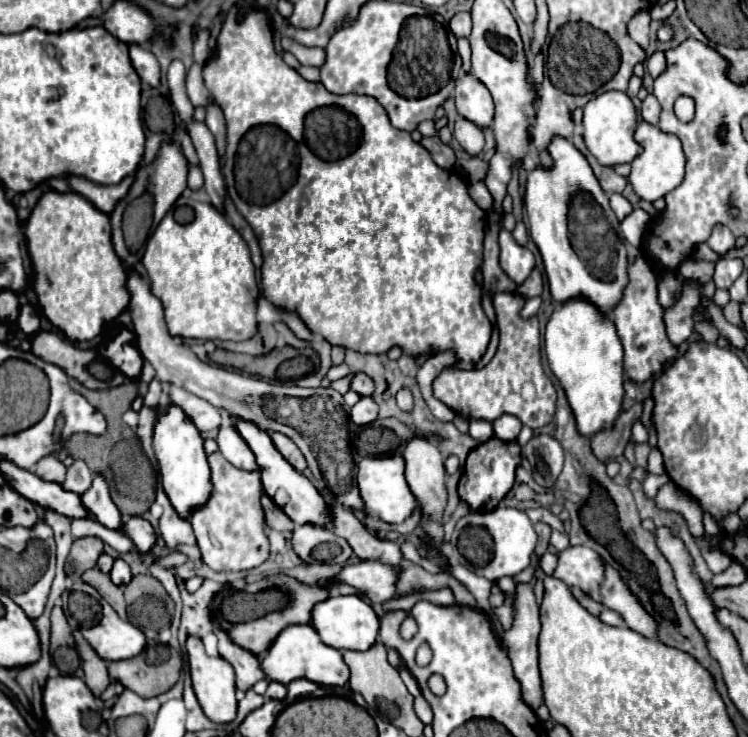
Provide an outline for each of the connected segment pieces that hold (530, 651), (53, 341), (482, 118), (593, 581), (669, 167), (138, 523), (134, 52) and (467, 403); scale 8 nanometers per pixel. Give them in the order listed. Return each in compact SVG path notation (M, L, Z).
M529 583L517 585L517 601L515 601L513 617L515 617L513 627L503 635L503 645L513 663L515 677L519 679L519 683L523 687L523 701L531 709L537 709L541 705L541 695L543 695L541 693L541 673L539 673L539 647L537 647L541 623L539 623L539 609L535 603L535 595L533 595L533 589Z
M37 333L33 339L33 353L47 363L59 365L69 377L75 377L89 389L99 389L99 385L103 385L103 381L95 379L87 369L89 363L93 363L95 353L73 347L67 339L59 337L57 333Z
M463 73L455 83L455 103L459 115L477 123L479 127L487 127L493 121L493 101L489 89L475 79L471 73Z
M569 547L559 553L557 569L553 577L565 581L569 587L575 585L593 599L601 599L601 585L605 581L605 565L599 553L589 547Z
M641 121L637 125L635 141L643 147L643 153L639 157L635 157L635 161L631 163L629 183L633 185L635 193L641 199L655 201L655 199L663 197L665 193L669 193L671 189L675 189L683 181L685 155L683 155L683 149L681 149L681 141L673 133L663 133L657 125L651 125L647 121Z
M131 517L125 525L123 525L123 529L121 529L131 541L133 541L133 545L135 545L135 549L137 551L151 551L153 547L155 547L155 543L157 543L157 533L155 533L155 529L153 529L153 525L147 521L147 519L143 519L143 517Z
M131 45L129 53L131 53L131 65L137 71L137 75L141 77L141 81L151 87L159 87L161 69L159 69L155 55L147 47L141 47L141 45Z
M495 293L493 307L499 323L499 349L491 363L479 371L447 367L433 383L433 395L463 419L483 419L493 423L501 415L515 415L523 425L537 429L551 423L555 413L555 387L543 373L541 333L537 317L521 319L519 309L525 299L517 293Z

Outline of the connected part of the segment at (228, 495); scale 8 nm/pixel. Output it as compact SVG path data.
M219 451L209 457L211 495L199 509L193 509L189 523L195 529L197 545L203 561L215 571L241 571L261 565L269 557L269 539L265 535L265 519L259 503L261 481L259 471L247 473L233 467Z

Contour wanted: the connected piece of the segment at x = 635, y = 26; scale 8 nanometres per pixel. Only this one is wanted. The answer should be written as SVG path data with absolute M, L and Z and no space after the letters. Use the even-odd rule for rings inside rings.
M643 9L639 13L635 13L635 17L627 23L627 31L631 35L633 41L637 41L643 49L647 49L649 45L649 11Z

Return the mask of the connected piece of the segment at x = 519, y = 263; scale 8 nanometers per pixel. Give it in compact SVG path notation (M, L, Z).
M503 227L499 231L499 245L501 245L501 257L499 257L501 259L501 269L505 269L505 273L517 285L521 285L529 277L529 273L531 273L531 269L535 265L533 253L527 247L517 245L513 241L511 233L507 229L503 229Z

